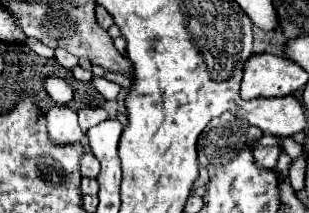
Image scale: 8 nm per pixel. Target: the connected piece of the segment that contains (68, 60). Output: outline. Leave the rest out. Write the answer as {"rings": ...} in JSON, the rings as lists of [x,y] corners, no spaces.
{"rings":[[[56,49],[56,51],[54,51],[54,57],[56,57],[56,61],[58,61],[62,67],[66,67],[66,69],[74,69],[74,67],[78,65],[78,57],[70,55],[70,53],[64,51],[64,49]]]}

